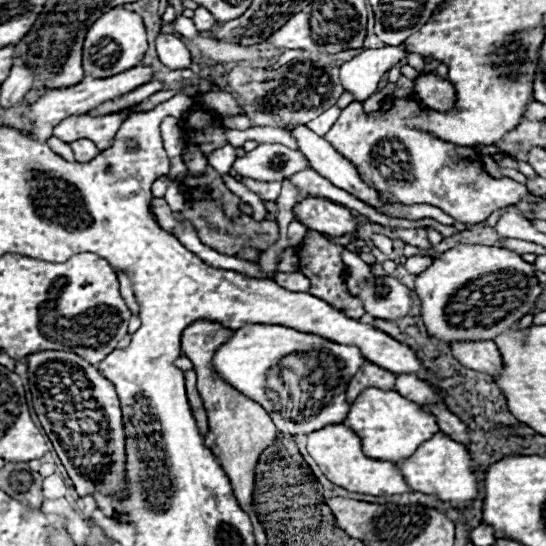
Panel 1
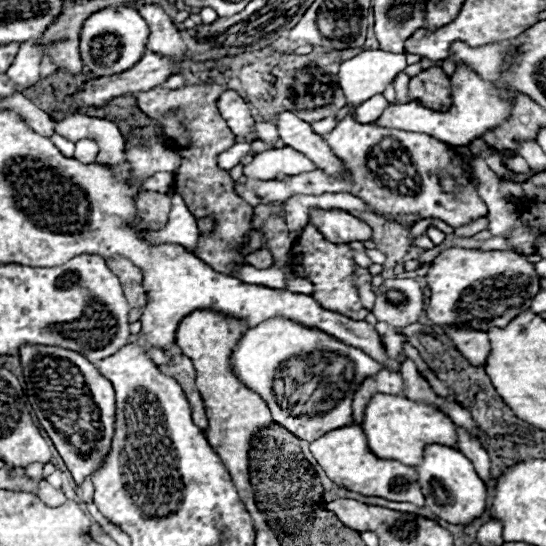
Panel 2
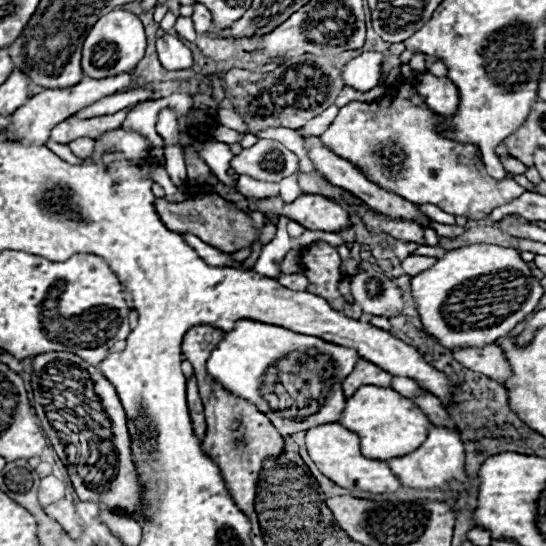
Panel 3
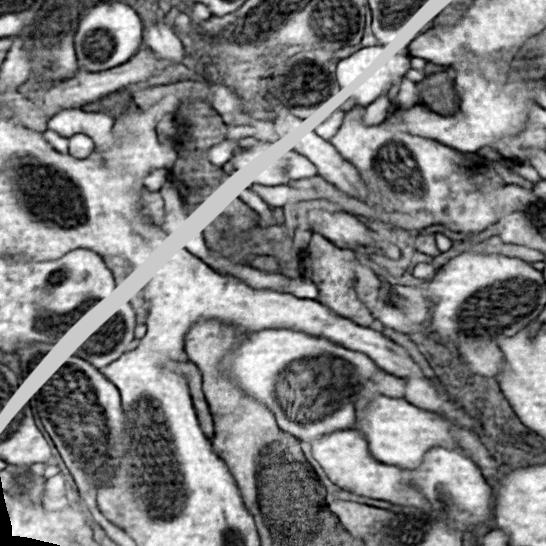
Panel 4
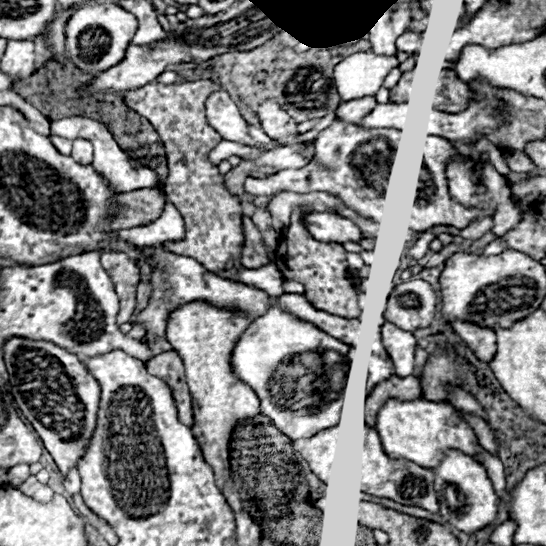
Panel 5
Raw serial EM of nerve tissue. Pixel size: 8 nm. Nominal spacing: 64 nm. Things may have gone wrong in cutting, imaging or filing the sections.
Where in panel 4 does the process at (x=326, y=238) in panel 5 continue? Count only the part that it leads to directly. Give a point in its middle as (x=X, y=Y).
(x=342, y=229)

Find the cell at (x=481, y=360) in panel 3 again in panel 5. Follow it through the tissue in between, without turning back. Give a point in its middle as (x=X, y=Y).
(x=483, y=342)

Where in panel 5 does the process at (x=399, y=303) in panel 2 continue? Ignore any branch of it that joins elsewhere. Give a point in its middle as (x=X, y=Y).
(x=412, y=305)

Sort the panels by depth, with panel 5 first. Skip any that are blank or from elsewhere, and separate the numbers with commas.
5, 2, 4, 1, 3

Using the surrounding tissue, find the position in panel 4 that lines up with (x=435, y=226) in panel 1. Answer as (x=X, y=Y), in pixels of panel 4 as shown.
(x=443, y=233)

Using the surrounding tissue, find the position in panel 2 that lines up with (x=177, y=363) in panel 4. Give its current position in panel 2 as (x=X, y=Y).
(x=171, y=358)

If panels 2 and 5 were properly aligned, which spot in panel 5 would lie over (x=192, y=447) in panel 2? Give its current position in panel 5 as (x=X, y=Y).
(x=178, y=444)

